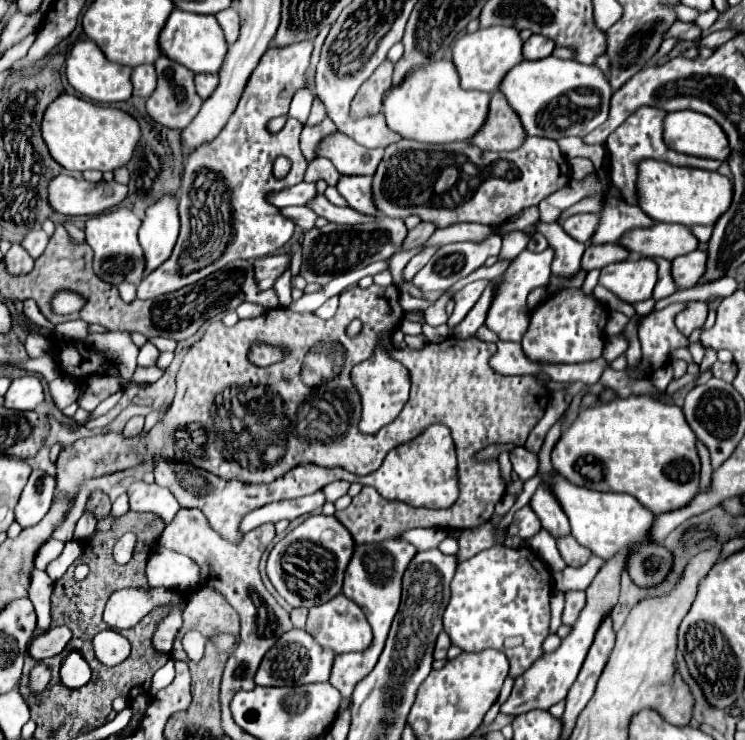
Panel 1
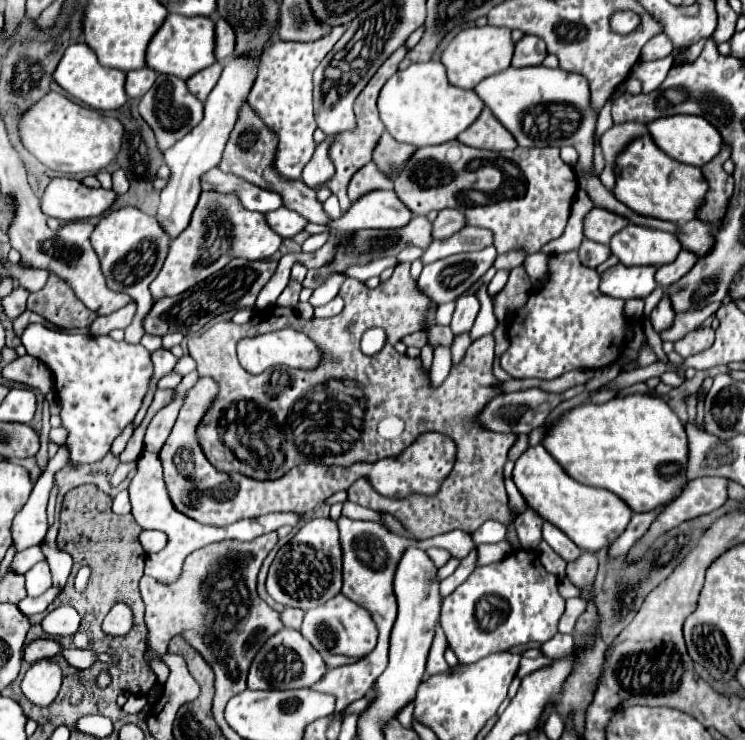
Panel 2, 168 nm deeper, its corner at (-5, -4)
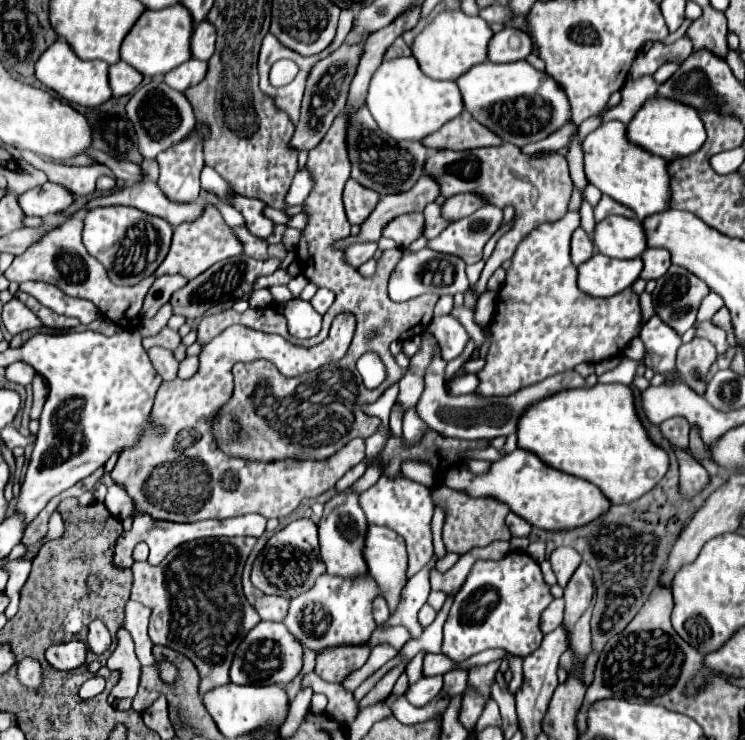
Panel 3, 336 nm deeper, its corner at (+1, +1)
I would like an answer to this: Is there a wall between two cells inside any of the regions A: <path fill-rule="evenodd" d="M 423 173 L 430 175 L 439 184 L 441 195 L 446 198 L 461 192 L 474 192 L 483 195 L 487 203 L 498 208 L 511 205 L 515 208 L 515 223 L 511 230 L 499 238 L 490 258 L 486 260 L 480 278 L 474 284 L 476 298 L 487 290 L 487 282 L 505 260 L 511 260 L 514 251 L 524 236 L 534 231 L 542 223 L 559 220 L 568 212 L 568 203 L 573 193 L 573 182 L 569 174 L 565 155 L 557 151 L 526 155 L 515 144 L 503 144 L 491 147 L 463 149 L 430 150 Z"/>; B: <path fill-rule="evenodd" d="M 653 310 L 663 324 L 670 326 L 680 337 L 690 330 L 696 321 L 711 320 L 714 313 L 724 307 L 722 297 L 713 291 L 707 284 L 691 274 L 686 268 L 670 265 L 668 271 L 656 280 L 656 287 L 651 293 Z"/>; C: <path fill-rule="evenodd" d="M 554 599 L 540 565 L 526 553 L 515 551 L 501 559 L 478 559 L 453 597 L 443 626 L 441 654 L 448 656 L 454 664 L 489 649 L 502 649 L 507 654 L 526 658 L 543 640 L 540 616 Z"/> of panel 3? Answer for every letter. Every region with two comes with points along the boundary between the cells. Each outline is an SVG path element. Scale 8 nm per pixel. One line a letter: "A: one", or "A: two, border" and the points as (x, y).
A: one
B: two, border (710, 292), (700, 301), (696, 312), (697, 320)
C: one

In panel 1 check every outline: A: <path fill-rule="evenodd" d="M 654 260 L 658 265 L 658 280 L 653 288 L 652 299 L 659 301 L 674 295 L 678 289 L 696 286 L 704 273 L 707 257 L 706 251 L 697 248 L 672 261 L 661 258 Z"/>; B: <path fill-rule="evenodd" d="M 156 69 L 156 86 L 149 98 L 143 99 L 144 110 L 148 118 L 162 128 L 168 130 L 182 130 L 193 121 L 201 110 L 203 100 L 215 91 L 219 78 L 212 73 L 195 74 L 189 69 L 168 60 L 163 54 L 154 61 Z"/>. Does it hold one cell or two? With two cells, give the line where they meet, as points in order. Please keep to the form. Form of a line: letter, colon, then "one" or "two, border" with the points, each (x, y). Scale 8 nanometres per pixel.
A: two, border (671, 261), (669, 273), (671, 280), (678, 288)
B: two, border (195, 74), (193, 77), (195, 92), (202, 100)

